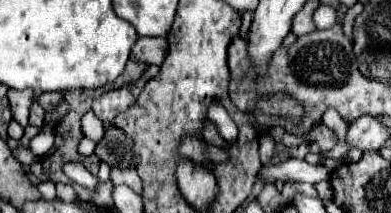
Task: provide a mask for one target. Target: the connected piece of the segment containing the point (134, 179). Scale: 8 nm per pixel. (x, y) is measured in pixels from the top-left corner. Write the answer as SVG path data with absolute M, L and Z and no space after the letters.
M113 167L113 169L111 169L111 181L113 181L113 185L127 185L127 187L133 189L137 195L141 195L141 191L143 191L141 179L139 179L139 175L137 175L137 171L135 171L133 167L129 167L129 169Z

